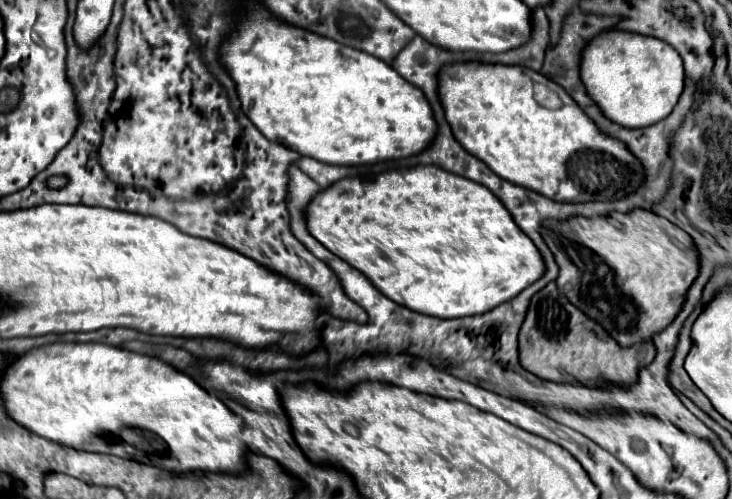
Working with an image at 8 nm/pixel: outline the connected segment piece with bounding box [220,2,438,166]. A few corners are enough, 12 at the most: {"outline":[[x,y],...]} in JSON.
{"outline":[[258,4],[220,54],[268,140],[334,166],[438,124],[390,64]]}

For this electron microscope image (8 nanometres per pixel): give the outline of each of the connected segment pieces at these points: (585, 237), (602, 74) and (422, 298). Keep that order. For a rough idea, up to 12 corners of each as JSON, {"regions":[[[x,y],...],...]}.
{"regions":[[[640,208],[546,222],[560,294],[624,348],[680,314],[694,240]],[[604,32],[580,76],[626,128],[664,120],[684,62],[650,36]],[[436,166],[344,178],[308,230],[384,296],[486,314],[544,274],[504,204]]]}

